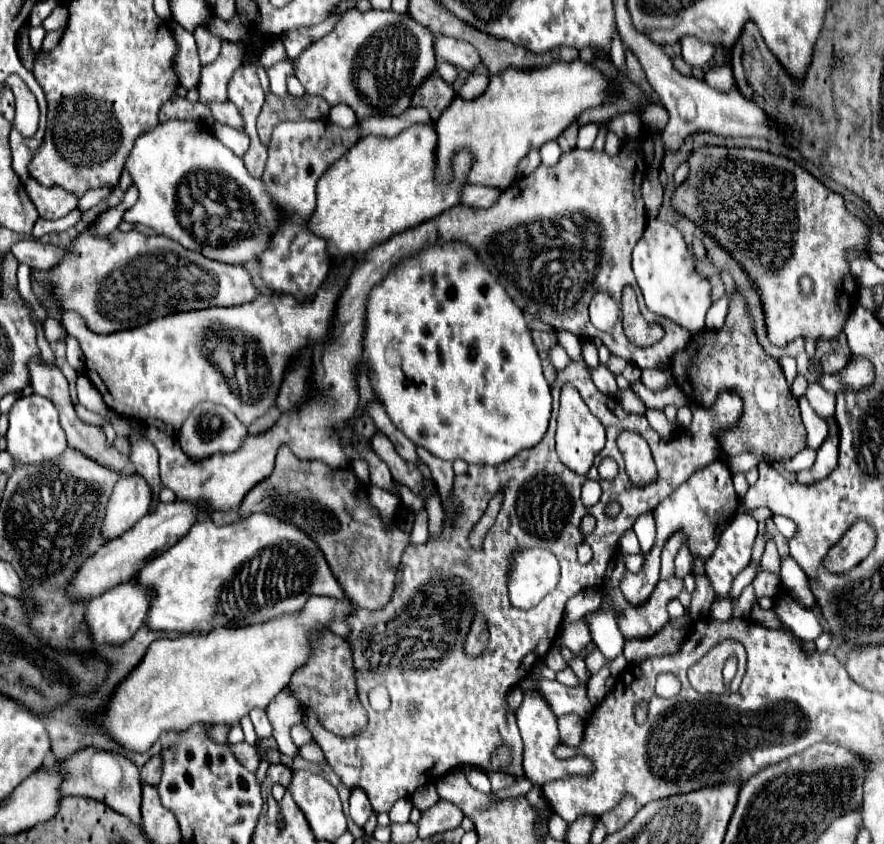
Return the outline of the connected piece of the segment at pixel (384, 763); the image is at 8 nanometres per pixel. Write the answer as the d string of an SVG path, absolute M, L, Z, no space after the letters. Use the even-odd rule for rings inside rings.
M571 363L565 371L559 371L557 383L555 383L551 393L553 393L553 411L551 411L549 429L547 429L545 437L541 439L541 443L531 447L531 449L521 451L517 457L513 457L513 459L509 459L497 467L469 465L469 471L465 475L455 477L453 497L457 499L457 505L459 505L457 517L453 517L453 521L449 521L449 523L447 523L449 517L445 517L443 535L437 541L427 541L423 545L409 547L405 551L401 567L399 567L399 579L397 579L395 593L393 593L393 597L385 609L381 609L381 611L359 609L347 619L349 627L351 627L349 643L353 647L359 699L361 699L361 703L369 715L367 729L361 731L357 737L339 739L333 733L329 733L327 729L323 729L313 713L303 713L305 727L313 733L313 739L321 745L321 749L325 749L327 761L333 767L333 771L337 771L337 775L341 777L341 781L349 789L357 789L357 787L363 789L369 795L373 811L377 811L377 813L391 811L391 807L397 799L411 797L417 787L431 783L431 777L443 777L451 769L465 767L465 765L487 767L491 763L491 753L497 745L507 745L513 751L513 763L509 767L511 775L515 779L523 777L523 741L521 741L521 735L519 735L519 729L515 723L515 713L505 703L507 691L517 687L521 679L531 675L531 671L535 669L535 663L539 663L545 657L545 653L549 651L551 643L555 641L555 635L561 627L565 603L583 589L601 589L603 587L603 577L605 577L607 565L617 555L619 541L625 535L625 531L633 527L635 519L641 513L653 511L659 505L659 501L669 497L675 491L675 487L679 487L695 469L701 469L703 465L711 465L711 461L719 461L721 459L719 435L733 429L739 423L739 417L743 413L743 401L741 401L739 393L723 391L723 393L719 393L719 397L715 399L715 403L711 407L703 407L703 405L691 407L693 409L691 427L683 429L681 435L677 431L675 437L663 439L651 429L651 425L645 421L643 415L625 413L613 397L603 395L593 385L589 371L587 371L587 365L583 365L583 363ZM567 383L571 383L579 391L579 395L585 401L585 405L589 407L589 411L605 425L605 431L607 431L605 449L595 457L595 463L587 475L577 475L571 469L563 467L563 463L559 461L559 457L555 453L555 427L557 427L557 413L559 413L559 393L561 393L561 387ZM621 431L635 431L649 443L655 465L659 469L657 485L649 485L645 489L633 489L631 481L627 479L625 467L623 467L623 457L617 449L617 435ZM605 457L613 457L619 465L619 475L611 481L603 481L597 473L597 467ZM587 479L595 479L603 489L599 503L593 507L585 507L581 503L581 487ZM501 487L505 487L503 507L501 507L493 527L487 531L481 551L475 551L467 543L467 537L473 531L473 525L477 525L477 521L483 517L489 497ZM609 501L621 503L621 513L617 519L607 519L603 513L603 509ZM585 515L593 515L597 519L597 527L585 537L593 549L593 559L589 565L579 567L579 561L577 561L579 523ZM529 547L541 547L541 549L545 547L547 551L555 553L555 557L561 563L561 579L559 579L559 585L553 589L553 593L549 593L539 605L535 605L535 611L521 611L517 607L511 607L511 601L507 597L507 587L503 585L503 577L507 575L507 565L511 565L511 553L515 553L515 549L529 549ZM477 609L487 619L489 645L487 645L487 651L483 653L483 657L471 659L463 651L463 641L469 633L469 627L473 623ZM377 685L383 685L391 697L391 709L385 713L375 711L367 699L367 693ZM411 701L415 701L419 705L419 713L415 717L411 717L407 711Z

